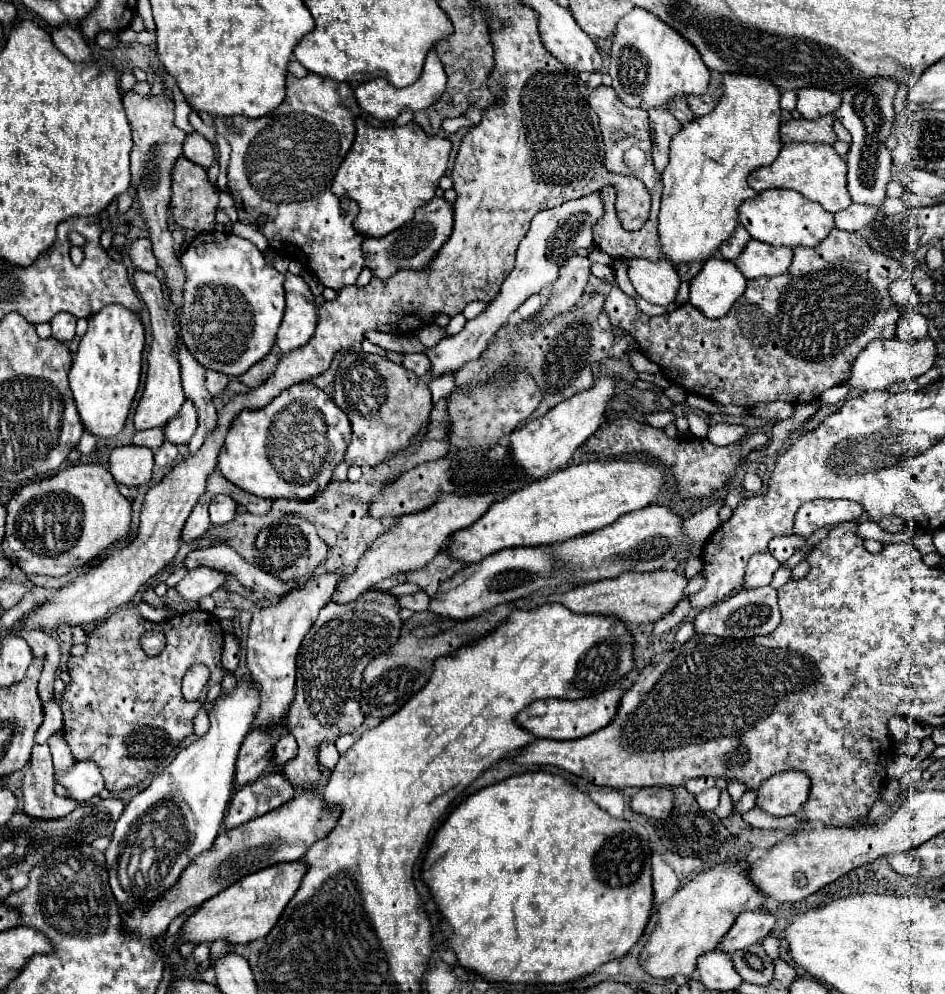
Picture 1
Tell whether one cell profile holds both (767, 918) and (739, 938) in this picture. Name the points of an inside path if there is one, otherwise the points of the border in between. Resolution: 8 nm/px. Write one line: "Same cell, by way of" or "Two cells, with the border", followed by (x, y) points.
Same cell, by way of (752, 925)

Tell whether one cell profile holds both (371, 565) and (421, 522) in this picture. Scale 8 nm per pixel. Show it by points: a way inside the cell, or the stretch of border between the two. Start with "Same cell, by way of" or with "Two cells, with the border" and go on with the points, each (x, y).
Same cell, by way of (412, 523)

